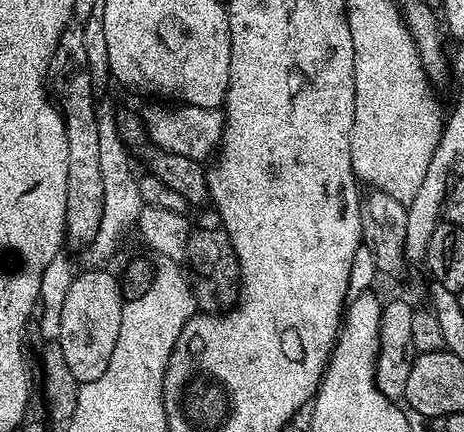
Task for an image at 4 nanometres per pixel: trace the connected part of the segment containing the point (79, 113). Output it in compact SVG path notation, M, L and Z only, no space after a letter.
M72 22L61 30L61 38L57 38L55 53L47 69L49 81L49 96L56 108L61 110L65 134L69 142L69 182L67 183L67 219L66 239L75 244L94 245L99 239L99 227L103 218L103 203L105 202L105 186L101 182L101 150L99 149L99 114L97 111L97 88L91 84L88 55L85 48L83 25Z

